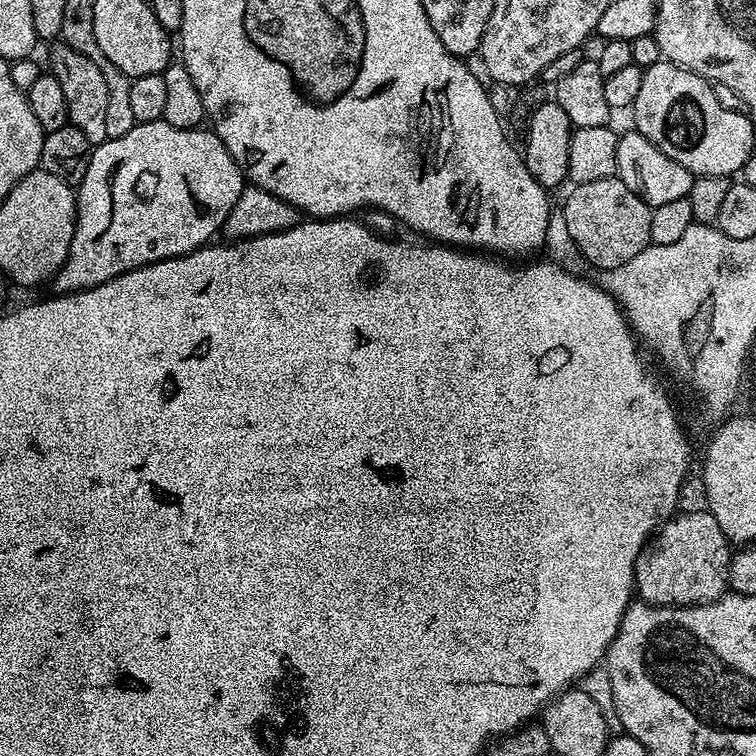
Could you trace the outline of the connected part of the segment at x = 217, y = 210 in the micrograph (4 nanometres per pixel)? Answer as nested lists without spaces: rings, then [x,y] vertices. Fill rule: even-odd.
[[[164,119],[155,120],[145,124],[136,123],[130,130],[126,130],[126,134],[122,134],[113,140],[106,139],[102,141],[102,143],[93,147],[92,157],[90,157],[86,166],[86,178],[82,178],[82,182],[76,192],[76,229],[74,230],[74,238],[70,242],[68,261],[56,271],[54,277],[55,291],[63,294],[65,292],[90,290],[94,286],[102,286],[106,282],[110,282],[110,278],[118,278],[118,274],[126,274],[130,270],[141,268],[154,262],[185,256],[194,250],[205,247],[215,237],[212,235],[216,231],[219,233],[223,229],[230,210],[234,209],[234,204],[238,201],[245,187],[244,174],[234,162],[230,150],[226,150],[226,146],[218,139],[215,131],[209,130],[204,126],[179,128],[178,126],[170,126]]]

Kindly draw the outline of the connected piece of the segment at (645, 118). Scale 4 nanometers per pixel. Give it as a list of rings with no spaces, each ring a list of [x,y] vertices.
[[[663,58],[654,66],[644,69],[642,86],[638,90],[638,98],[632,104],[630,115],[634,123],[635,131],[641,132],[662,154],[674,158],[686,170],[692,172],[693,177],[697,176],[726,176],[731,177],[739,173],[741,166],[753,155],[752,148],[752,124],[743,111],[735,112],[727,108],[722,101],[716,97],[717,89],[713,87],[704,77],[689,68],[679,68]]]

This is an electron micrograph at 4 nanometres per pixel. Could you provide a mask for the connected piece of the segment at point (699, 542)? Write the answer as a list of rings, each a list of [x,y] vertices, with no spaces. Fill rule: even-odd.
[[[707,510],[682,512],[664,521],[636,562],[634,592],[643,603],[662,606],[709,604],[729,591],[728,567],[732,552],[722,526],[714,522]]]

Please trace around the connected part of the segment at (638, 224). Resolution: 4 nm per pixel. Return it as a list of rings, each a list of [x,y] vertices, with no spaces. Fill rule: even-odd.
[[[616,176],[602,178],[598,182],[577,184],[571,189],[568,201],[562,204],[566,214],[566,230],[570,230],[570,238],[576,243],[577,253],[584,256],[596,267],[596,270],[617,268],[634,254],[642,254],[642,250],[652,243],[650,238],[650,218],[652,209],[626,182]]]

